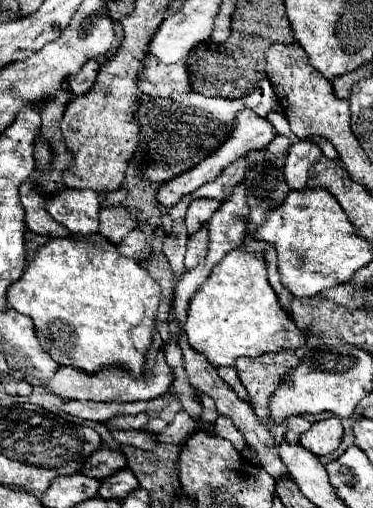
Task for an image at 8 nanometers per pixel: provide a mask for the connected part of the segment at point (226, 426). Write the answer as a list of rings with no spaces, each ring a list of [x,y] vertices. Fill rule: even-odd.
[[[223,415],[217,417],[217,433],[219,433],[223,439],[231,441],[233,447],[237,449],[237,453],[243,451],[243,447],[245,447],[245,439],[243,439],[243,435],[233,427],[231,419],[227,419],[227,417],[223,417]]]

